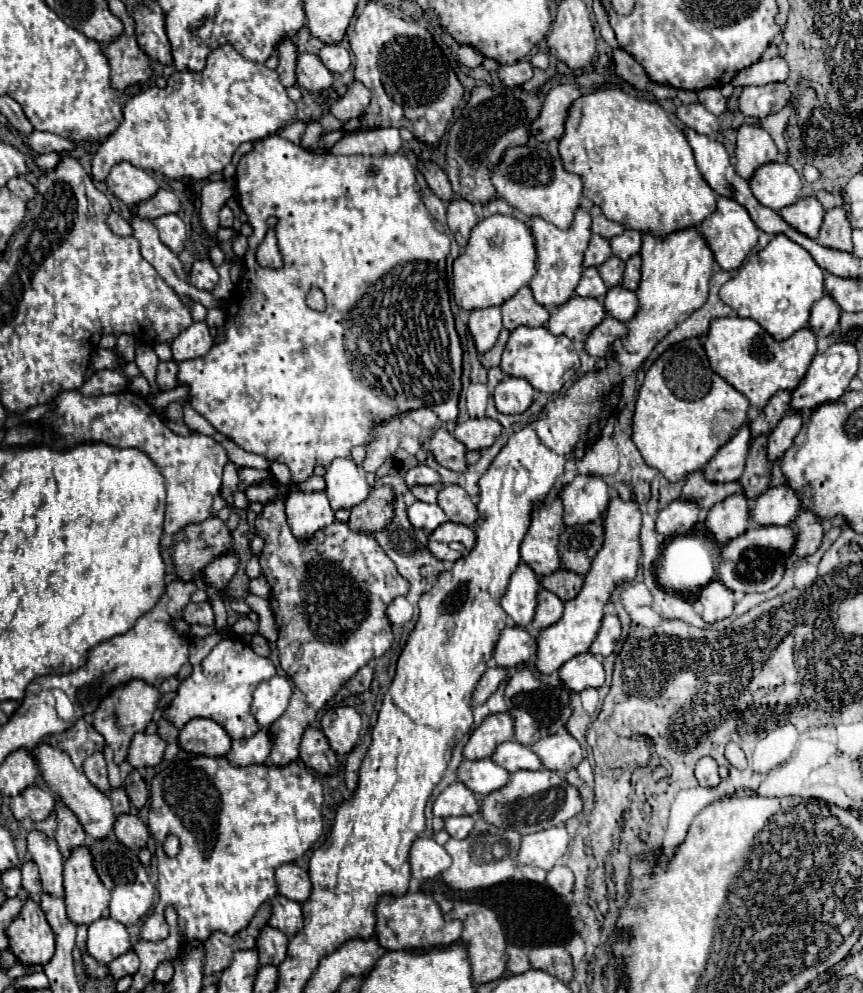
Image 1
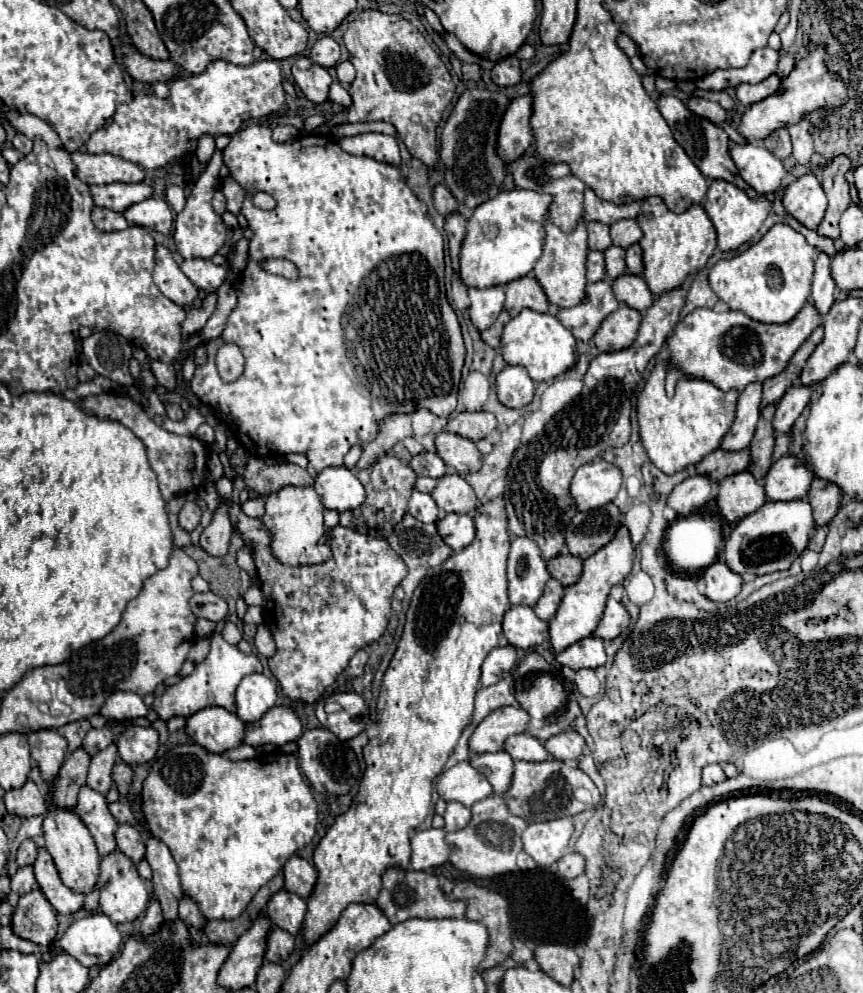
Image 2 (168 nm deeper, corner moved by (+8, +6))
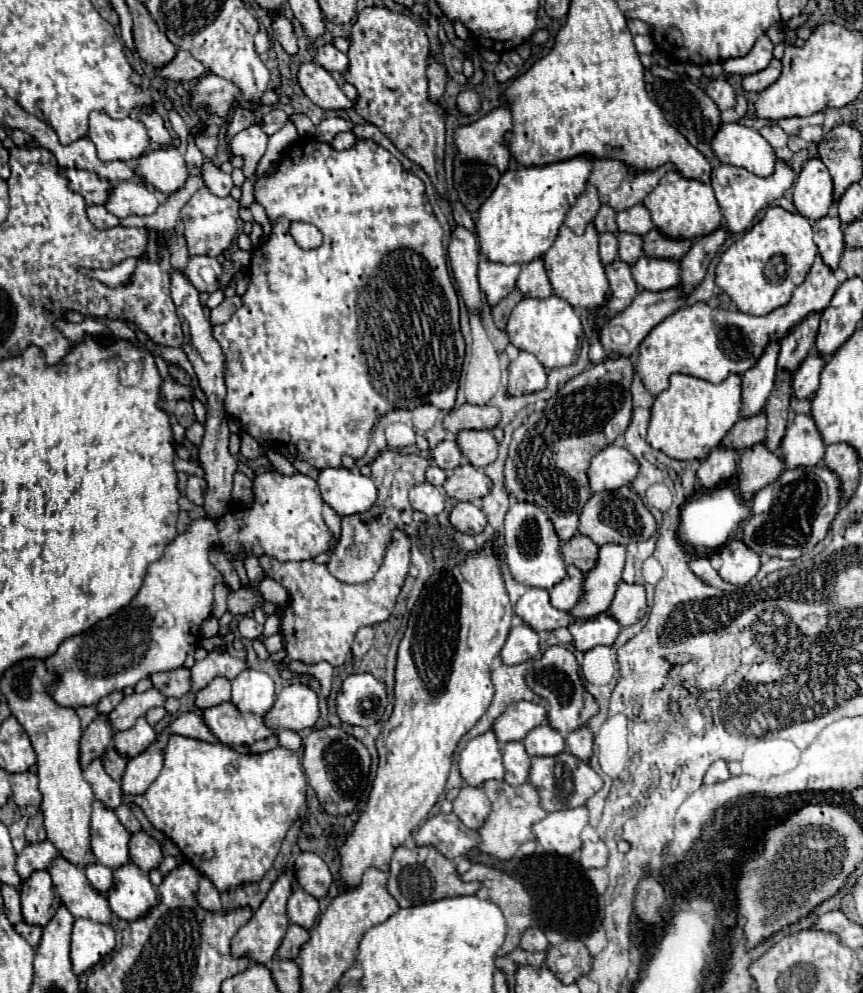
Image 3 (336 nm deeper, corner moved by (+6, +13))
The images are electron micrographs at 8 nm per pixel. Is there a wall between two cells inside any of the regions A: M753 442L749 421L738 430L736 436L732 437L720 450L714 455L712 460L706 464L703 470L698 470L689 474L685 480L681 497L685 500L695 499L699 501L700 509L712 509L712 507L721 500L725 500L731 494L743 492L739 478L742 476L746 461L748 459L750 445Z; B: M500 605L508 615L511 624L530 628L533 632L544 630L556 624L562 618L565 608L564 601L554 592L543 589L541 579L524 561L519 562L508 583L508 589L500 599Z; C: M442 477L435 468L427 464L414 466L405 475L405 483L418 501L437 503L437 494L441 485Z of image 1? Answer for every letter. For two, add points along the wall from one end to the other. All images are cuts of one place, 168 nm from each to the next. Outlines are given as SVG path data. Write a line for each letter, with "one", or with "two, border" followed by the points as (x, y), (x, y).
A: two, border (703, 470), (703, 474), (710, 480), (738, 480)
B: two, border (542, 589), (538, 593), (537, 605), (529, 625), (530, 627)
C: two, border (438, 486), (434, 484), (414, 484), (410, 487)

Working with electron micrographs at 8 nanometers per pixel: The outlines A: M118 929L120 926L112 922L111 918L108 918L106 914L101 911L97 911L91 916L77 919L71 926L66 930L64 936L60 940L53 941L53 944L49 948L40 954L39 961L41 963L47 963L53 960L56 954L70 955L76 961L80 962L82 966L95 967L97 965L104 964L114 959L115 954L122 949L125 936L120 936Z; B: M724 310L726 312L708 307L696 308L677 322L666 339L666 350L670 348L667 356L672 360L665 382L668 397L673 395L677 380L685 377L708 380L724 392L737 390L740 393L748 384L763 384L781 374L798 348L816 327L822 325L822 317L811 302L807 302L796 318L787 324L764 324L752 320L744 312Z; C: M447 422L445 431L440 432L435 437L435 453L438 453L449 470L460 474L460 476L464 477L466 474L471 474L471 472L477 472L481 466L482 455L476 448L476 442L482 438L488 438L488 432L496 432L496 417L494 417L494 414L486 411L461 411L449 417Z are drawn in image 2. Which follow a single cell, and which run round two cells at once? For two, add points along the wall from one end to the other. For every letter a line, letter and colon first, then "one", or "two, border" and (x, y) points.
A: one
B: one
C: two, border (445, 431), (457, 433), (471, 439), (475, 443)

